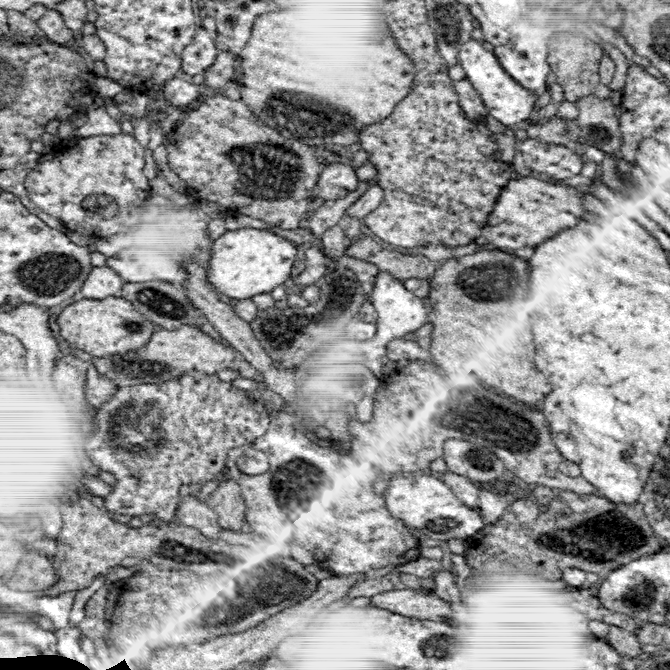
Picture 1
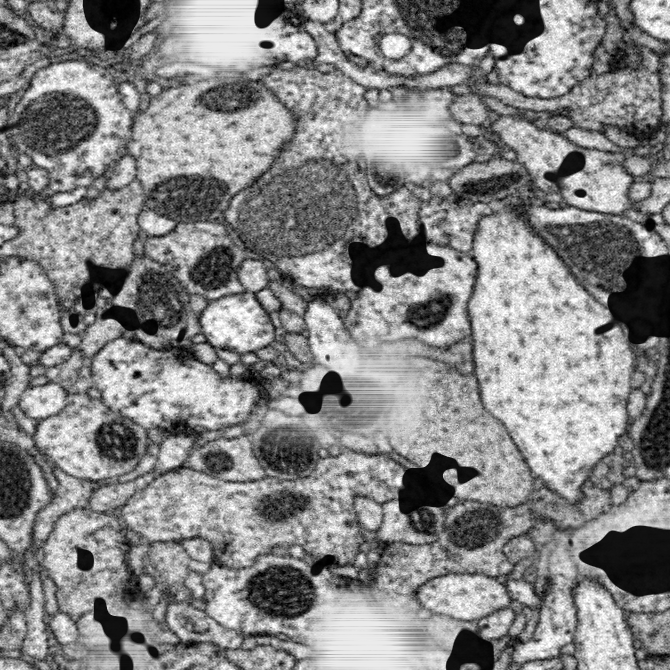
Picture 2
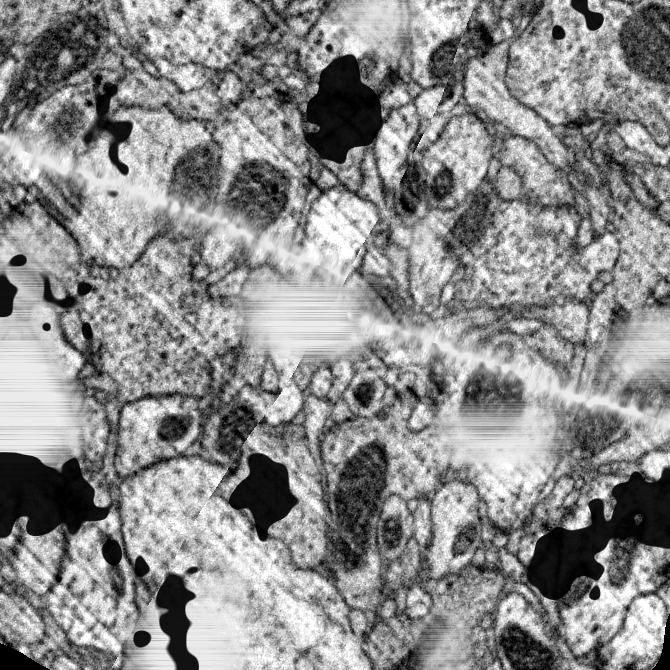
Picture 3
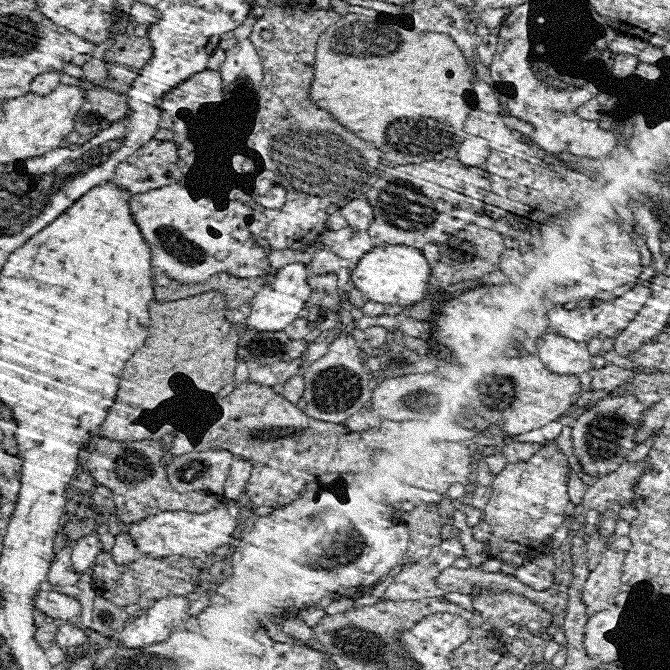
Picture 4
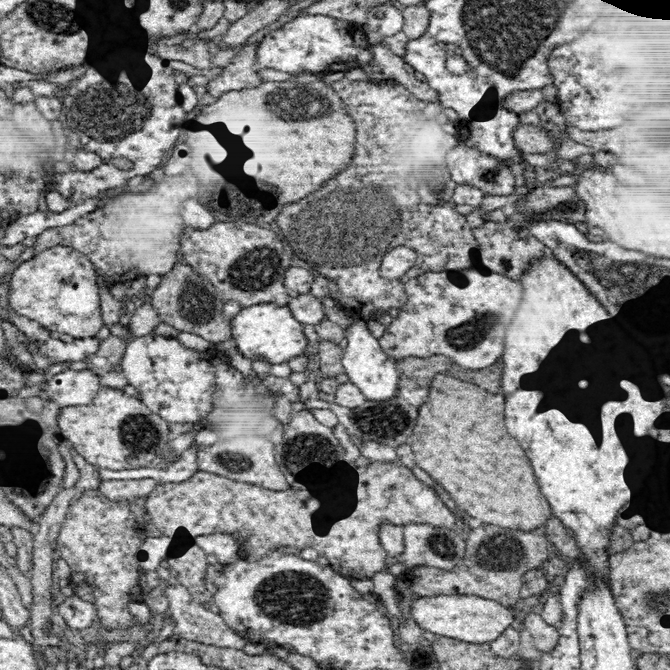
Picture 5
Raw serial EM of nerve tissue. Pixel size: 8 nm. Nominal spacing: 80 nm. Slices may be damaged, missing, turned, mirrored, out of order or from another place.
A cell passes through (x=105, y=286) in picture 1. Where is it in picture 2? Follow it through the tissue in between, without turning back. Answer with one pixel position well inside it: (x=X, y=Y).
(x=40, y=402)

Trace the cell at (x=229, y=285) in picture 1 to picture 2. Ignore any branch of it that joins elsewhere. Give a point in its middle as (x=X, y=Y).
(x=238, y=322)

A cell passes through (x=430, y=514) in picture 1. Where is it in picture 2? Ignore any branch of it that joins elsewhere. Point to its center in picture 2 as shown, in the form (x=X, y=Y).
(x=468, y=597)

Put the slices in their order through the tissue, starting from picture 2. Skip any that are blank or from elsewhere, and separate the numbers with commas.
2, 5, 4, 3, 1

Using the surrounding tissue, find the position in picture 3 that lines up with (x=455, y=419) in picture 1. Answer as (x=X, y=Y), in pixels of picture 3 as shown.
(x=369, y=498)

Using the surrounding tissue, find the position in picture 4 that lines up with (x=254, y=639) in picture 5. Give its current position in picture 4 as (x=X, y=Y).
(x=363, y=590)

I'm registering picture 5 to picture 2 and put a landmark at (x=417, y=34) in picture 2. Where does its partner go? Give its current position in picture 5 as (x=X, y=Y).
(x=476, y=56)

